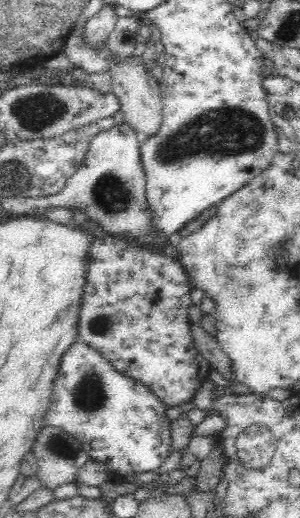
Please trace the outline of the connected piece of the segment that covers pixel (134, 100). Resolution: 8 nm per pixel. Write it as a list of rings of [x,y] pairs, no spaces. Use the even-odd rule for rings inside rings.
[[[128,57],[124,61],[109,61],[112,76],[112,93],[119,99],[124,123],[134,132],[144,133],[144,137],[154,137],[160,131],[163,120],[162,98],[158,88],[159,81],[153,80],[142,58]]]

